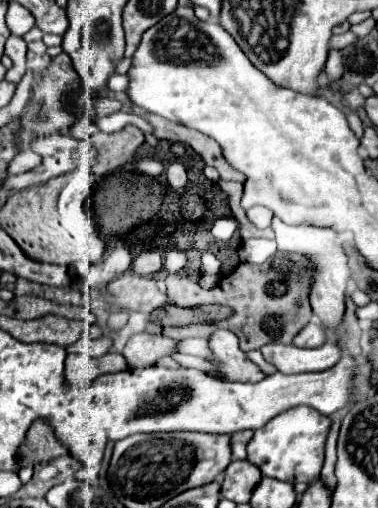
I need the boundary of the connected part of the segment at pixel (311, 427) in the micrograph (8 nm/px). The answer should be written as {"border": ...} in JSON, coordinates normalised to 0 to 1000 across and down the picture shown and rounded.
{"border":[[[772,801],[751,817],[714,825],[688,848],[672,848],[656,872],[656,907],[672,911],[693,935],[757,947],[757,951],[831,951],[847,939],[857,915],[857,876],[873,848],[878,825],[825,809],[825,801]]]}

